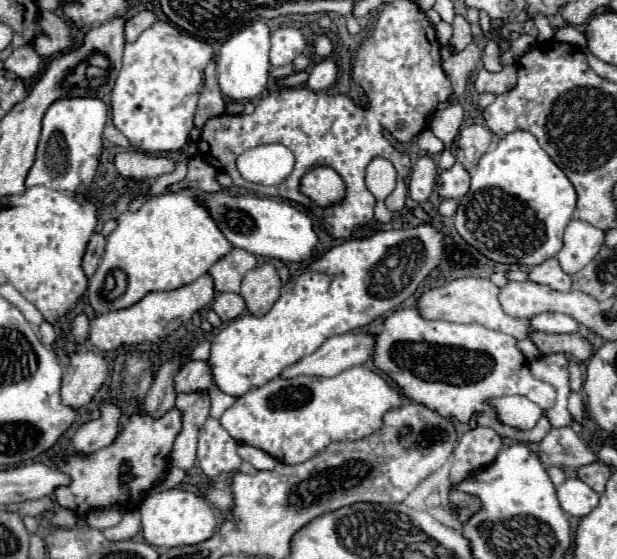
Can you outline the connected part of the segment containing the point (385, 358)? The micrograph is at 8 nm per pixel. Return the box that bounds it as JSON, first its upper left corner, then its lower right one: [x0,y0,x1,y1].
[373,307,555,443]

